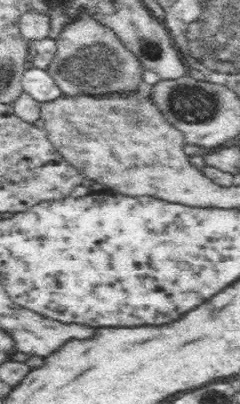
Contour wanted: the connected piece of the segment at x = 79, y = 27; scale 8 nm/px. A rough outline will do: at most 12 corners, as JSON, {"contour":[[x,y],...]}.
{"contour":[[90,16],[47,71],[66,95],[137,90],[144,68]]}

